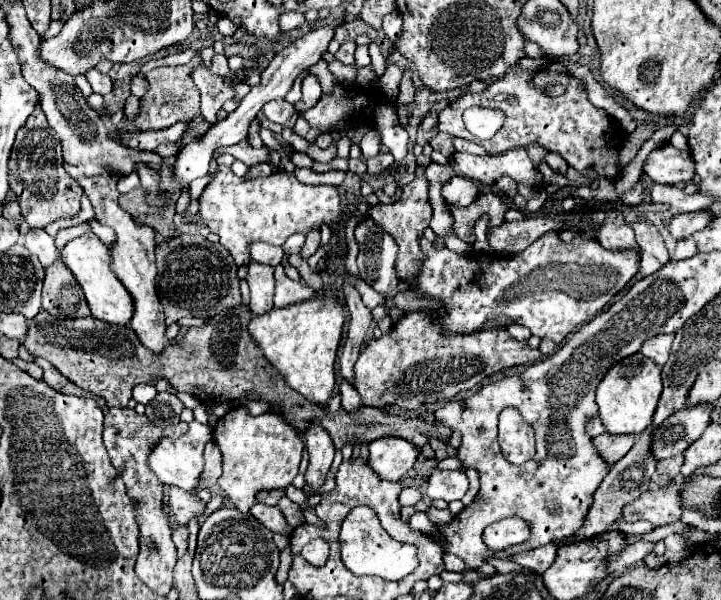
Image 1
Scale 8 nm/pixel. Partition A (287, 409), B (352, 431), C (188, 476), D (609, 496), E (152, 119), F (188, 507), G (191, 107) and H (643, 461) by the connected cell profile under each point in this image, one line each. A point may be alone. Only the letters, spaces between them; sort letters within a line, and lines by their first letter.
A B
C
D H
E G
F

